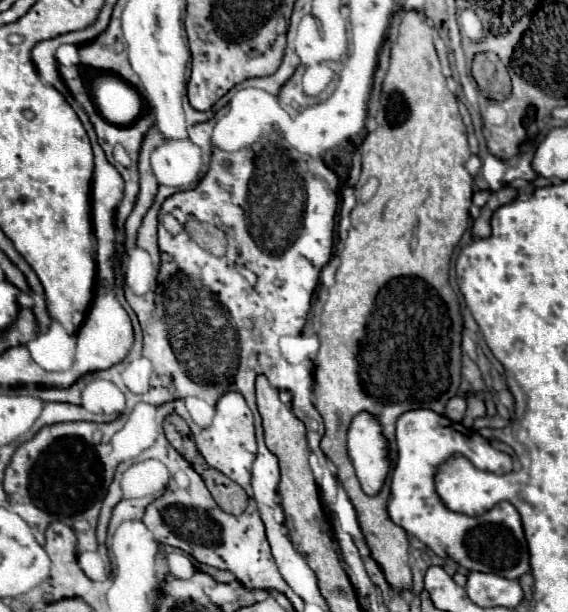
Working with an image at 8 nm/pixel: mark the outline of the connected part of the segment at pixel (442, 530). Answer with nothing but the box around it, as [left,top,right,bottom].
[388,410,530,578]

